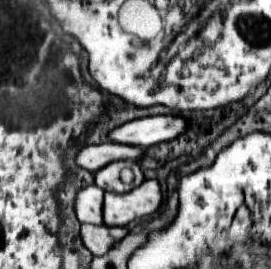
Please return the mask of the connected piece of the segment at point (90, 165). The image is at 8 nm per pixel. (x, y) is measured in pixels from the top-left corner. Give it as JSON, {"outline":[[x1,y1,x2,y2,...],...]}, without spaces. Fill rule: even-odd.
{"outline":[[101,143,101,145,85,145,77,157,75,163,77,167,95,173,97,169,105,167,111,161,119,159,133,159,137,161,143,155,143,149,131,147,131,145,119,145,119,143]]}

